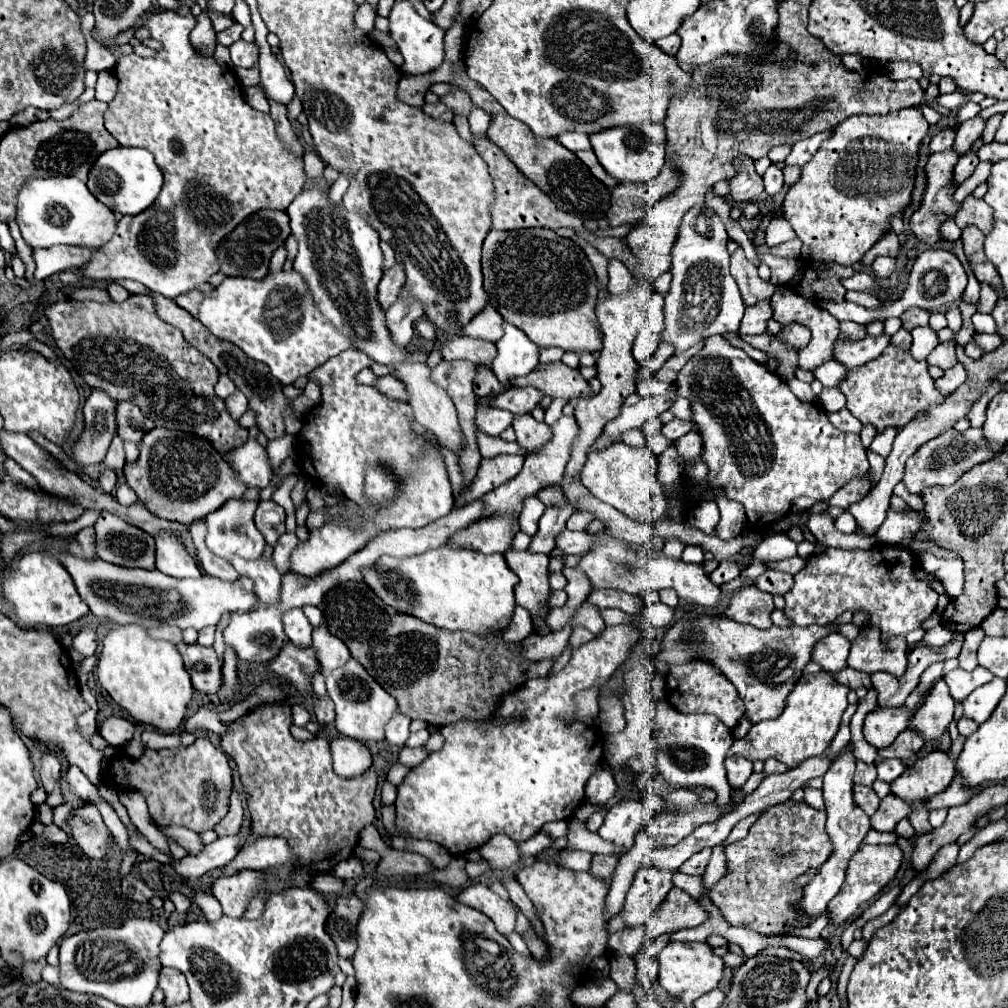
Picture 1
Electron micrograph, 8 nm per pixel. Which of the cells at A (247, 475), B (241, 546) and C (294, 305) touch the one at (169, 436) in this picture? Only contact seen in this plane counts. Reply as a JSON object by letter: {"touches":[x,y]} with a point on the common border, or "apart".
{"A":{"touches":[235,474]},"B":{"touches":[221,506]},"C":"apart"}

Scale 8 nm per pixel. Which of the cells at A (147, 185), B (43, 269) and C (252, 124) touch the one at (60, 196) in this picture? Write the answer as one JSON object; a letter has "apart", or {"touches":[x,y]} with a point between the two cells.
{"A":{"touches":[98,199]},"B":{"touches":[65,244]},"C":{"touches":[110,239]}}

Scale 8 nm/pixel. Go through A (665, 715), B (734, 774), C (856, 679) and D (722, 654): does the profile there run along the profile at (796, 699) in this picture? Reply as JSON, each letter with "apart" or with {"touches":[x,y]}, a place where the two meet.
{"A":{"touches":[729,747]},"B":{"touches":[741,756]},"C":{"touches":[840,682]},"D":{"touches":[784,704]}}

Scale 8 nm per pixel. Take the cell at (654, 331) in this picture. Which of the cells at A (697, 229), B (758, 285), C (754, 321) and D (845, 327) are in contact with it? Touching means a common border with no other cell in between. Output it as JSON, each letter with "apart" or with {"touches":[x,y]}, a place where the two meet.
{"A":{"touches":[664,319]},"B":"apart","C":"apart","D":"apart"}

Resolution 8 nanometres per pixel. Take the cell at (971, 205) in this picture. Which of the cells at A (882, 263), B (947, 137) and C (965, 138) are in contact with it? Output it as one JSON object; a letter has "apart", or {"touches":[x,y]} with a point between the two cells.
{"A":"apart","B":"apart","C":"apart"}

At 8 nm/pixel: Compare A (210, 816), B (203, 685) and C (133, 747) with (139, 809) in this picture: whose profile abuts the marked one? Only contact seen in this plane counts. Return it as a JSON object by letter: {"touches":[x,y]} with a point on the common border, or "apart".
{"A":{"touches":[145,803]},"B":"apart","C":"apart"}

